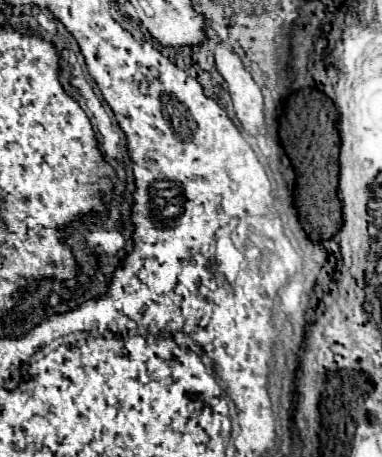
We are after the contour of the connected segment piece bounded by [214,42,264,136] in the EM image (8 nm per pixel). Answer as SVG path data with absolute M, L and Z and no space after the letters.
M218 42L214 50L216 68L222 74L222 78L228 84L230 98L234 104L234 112L238 120L242 122L244 130L250 134L264 134L264 104L262 94L256 82L252 80L250 72L244 68L240 56L224 46L224 42Z

